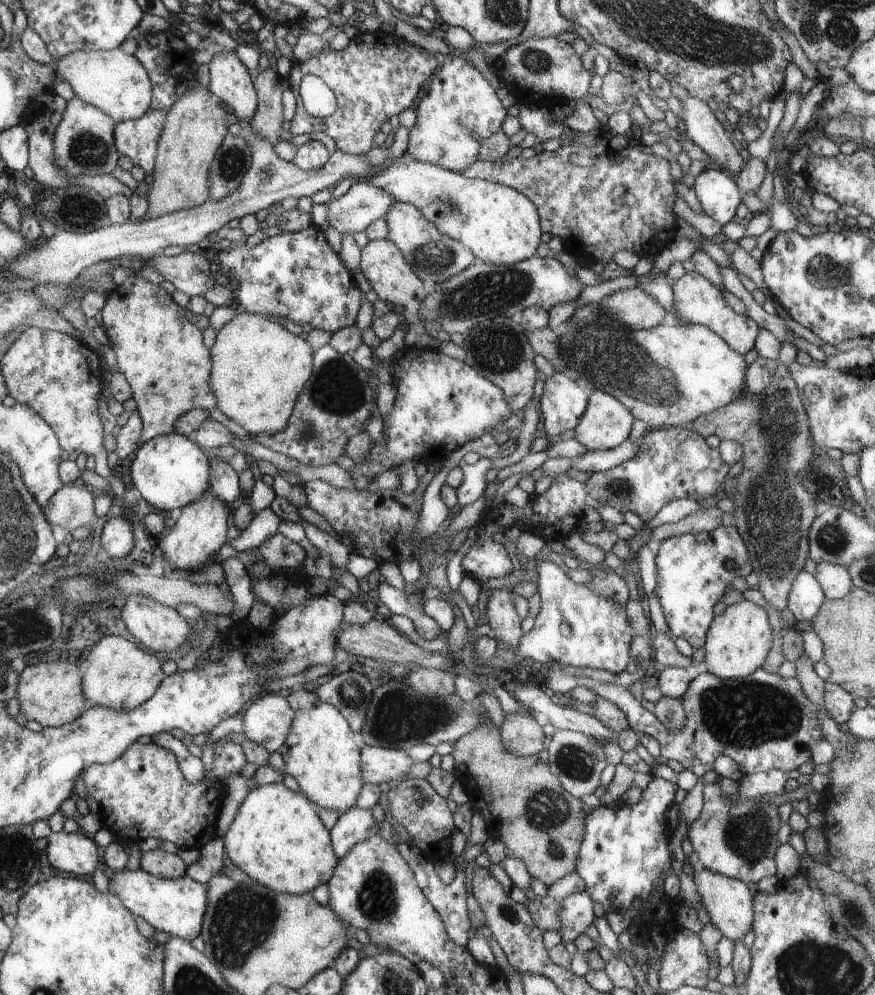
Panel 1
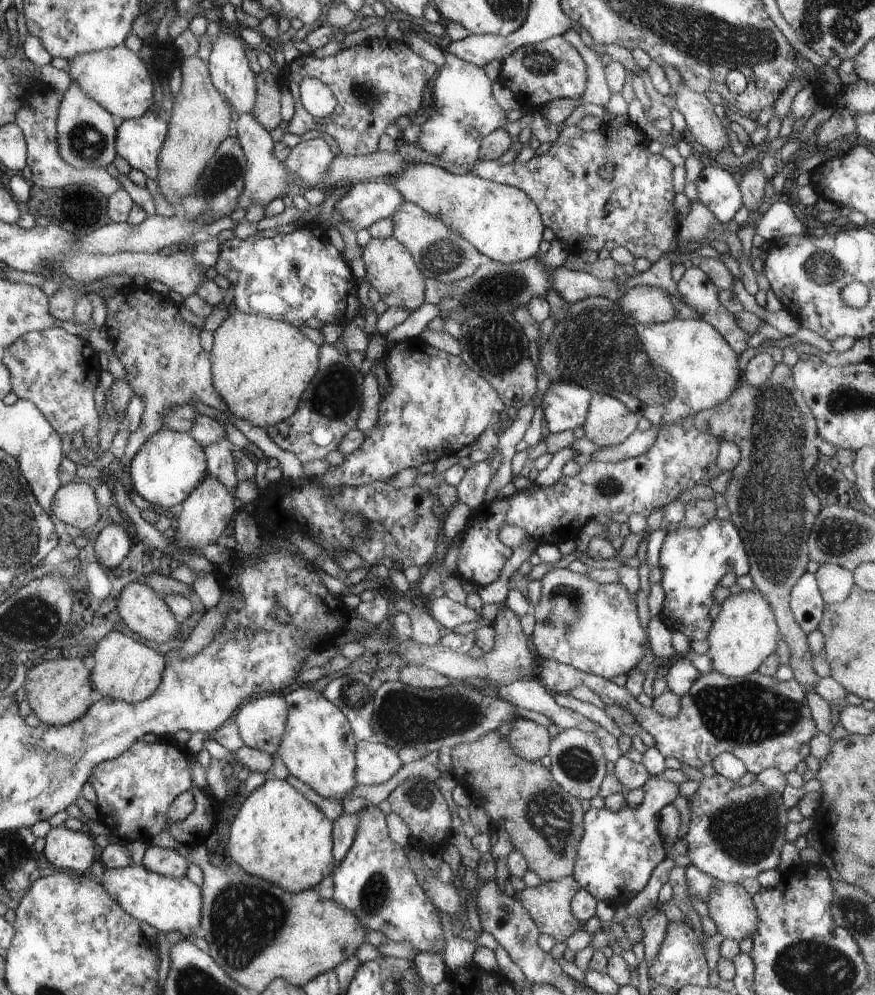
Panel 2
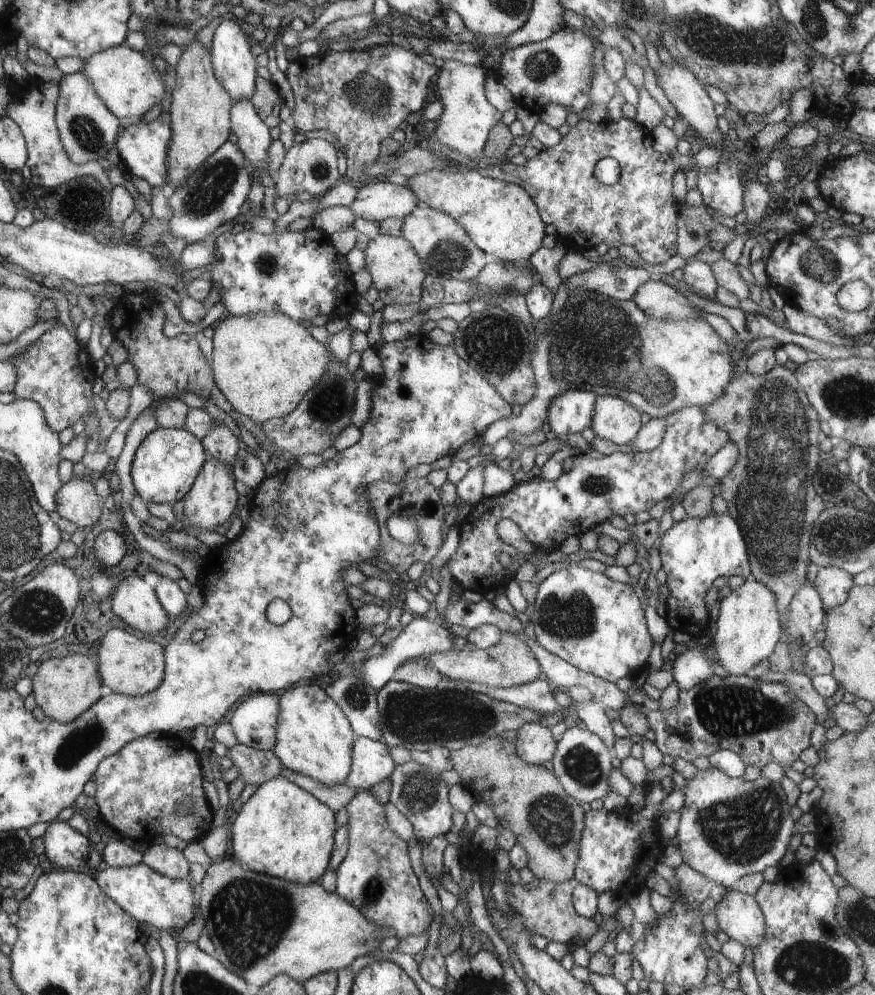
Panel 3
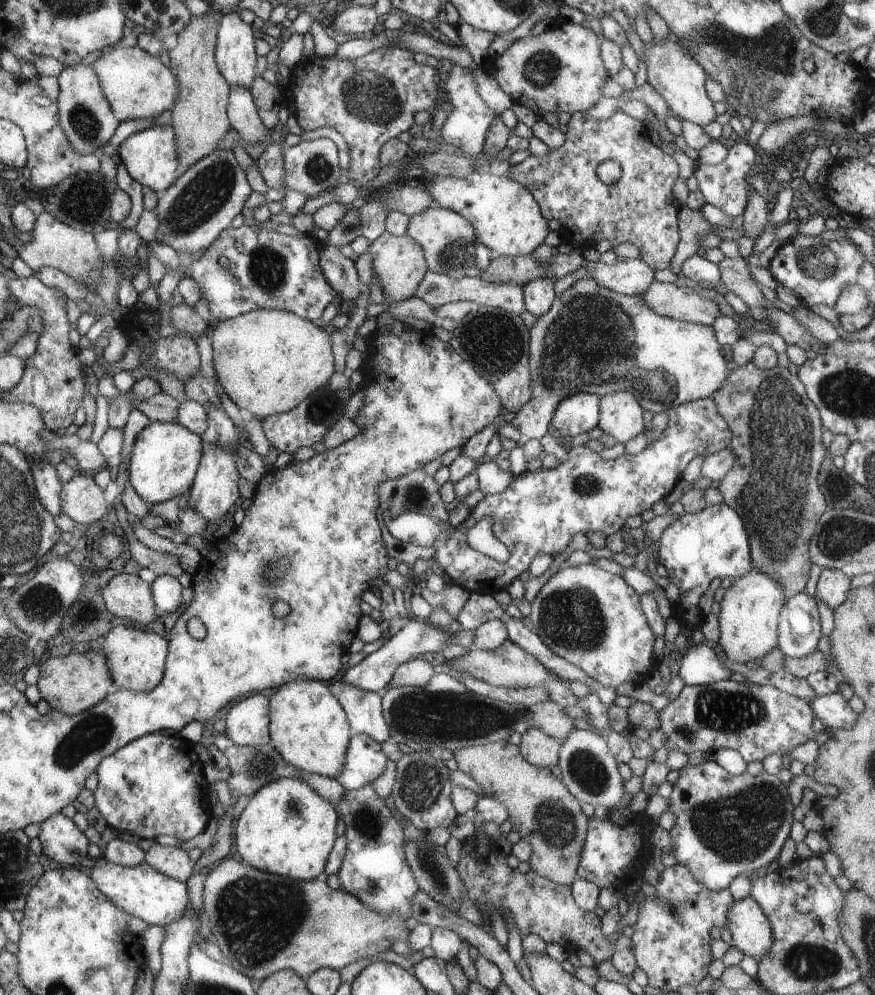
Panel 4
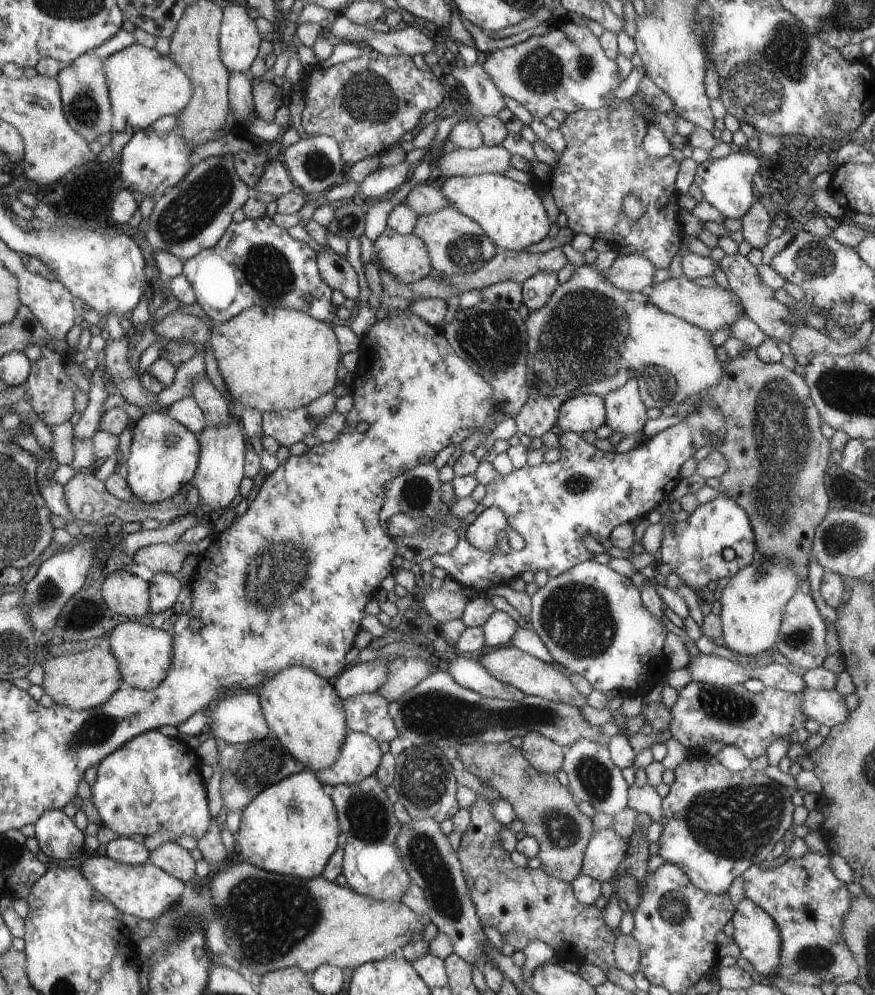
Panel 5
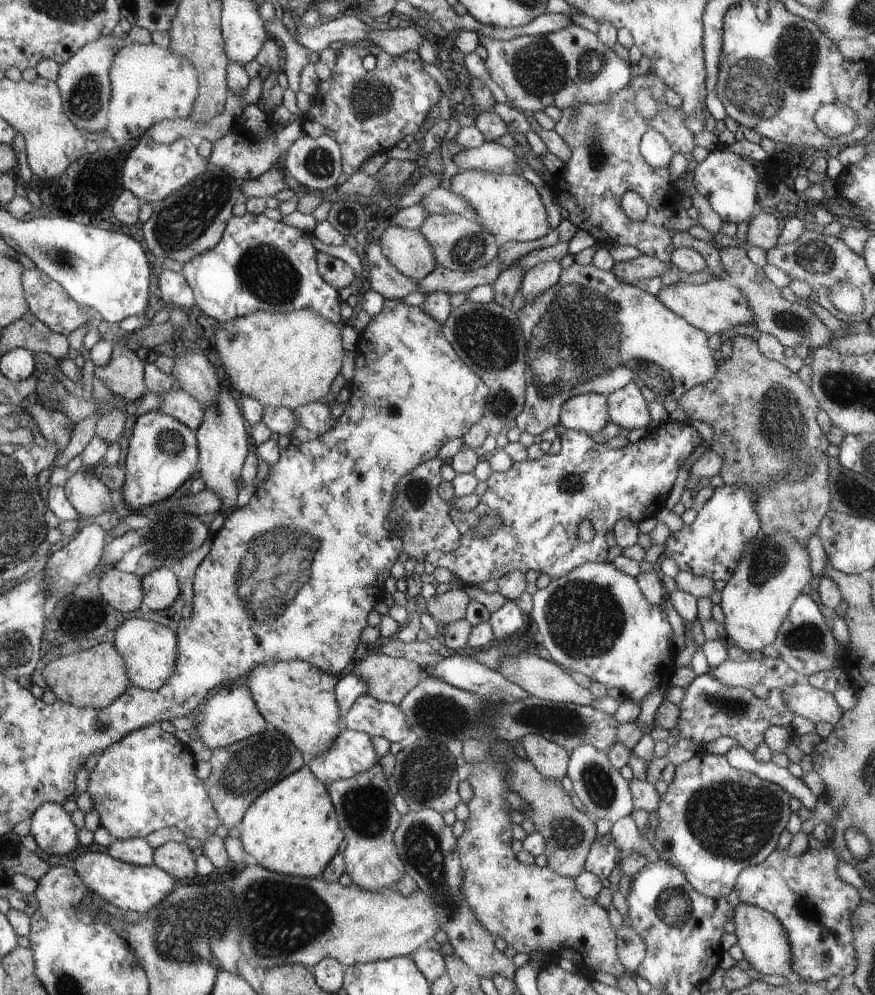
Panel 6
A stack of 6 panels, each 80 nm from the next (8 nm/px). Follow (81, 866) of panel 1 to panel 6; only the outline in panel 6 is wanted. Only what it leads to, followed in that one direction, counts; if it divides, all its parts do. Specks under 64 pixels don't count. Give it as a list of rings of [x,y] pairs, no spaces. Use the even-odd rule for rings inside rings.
[[[44,803],[30,820],[31,835],[34,836],[38,851],[49,856],[70,854],[78,842],[78,830],[71,814],[58,803]]]

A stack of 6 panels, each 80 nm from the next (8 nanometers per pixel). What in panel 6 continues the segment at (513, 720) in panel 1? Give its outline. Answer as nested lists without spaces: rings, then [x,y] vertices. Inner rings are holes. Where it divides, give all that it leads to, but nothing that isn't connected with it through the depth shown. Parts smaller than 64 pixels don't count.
[[[529,734],[521,741],[526,758],[542,776],[561,780],[567,774],[571,753],[559,743],[539,734]]]

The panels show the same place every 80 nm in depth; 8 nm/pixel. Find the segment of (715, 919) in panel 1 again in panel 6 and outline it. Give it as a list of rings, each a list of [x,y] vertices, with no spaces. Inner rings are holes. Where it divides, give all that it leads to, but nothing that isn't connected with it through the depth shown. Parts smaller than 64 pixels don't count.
[[[738,903],[735,906],[733,916],[733,931],[737,936],[737,944],[744,953],[744,958],[760,974],[782,975],[783,977],[793,977],[791,970],[791,946],[787,939],[786,931],[782,923],[763,908],[752,906],[746,903]]]

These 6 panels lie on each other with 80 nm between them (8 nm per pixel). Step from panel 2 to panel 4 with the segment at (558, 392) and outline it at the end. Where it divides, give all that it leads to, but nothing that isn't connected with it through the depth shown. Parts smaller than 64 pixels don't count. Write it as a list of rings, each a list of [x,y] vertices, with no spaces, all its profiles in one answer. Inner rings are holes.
[[[578,393],[562,400],[552,417],[552,426],[566,438],[589,432],[598,424],[599,397],[594,393]]]

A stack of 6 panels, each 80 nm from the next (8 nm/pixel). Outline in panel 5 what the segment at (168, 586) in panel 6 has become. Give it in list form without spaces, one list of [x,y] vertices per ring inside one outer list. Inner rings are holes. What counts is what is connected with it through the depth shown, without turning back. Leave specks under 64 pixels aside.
[[[155,573],[149,582],[149,612],[159,613],[172,608],[184,585],[172,573]]]

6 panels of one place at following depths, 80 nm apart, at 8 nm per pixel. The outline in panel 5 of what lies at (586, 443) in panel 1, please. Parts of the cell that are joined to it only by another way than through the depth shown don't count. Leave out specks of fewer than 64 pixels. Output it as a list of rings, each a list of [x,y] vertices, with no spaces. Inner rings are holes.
[[[631,378],[625,385],[608,393],[605,402],[605,424],[623,438],[639,436],[648,420],[647,406],[640,398],[639,385]]]

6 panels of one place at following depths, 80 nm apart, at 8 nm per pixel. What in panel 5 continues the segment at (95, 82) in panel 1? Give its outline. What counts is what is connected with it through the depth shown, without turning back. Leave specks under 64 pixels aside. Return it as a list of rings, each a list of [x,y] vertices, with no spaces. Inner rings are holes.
[[[134,43],[103,59],[103,67],[114,114],[113,132],[125,126],[133,126],[138,131],[164,115],[176,117],[191,100],[194,90],[191,78],[173,59],[161,56],[155,48]]]

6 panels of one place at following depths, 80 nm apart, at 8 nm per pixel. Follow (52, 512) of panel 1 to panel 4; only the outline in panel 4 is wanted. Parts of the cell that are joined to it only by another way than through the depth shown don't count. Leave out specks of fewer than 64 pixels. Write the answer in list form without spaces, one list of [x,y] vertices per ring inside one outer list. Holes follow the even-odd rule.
[[[78,472],[63,484],[61,503],[63,512],[83,529],[100,520],[109,510],[114,510],[112,498],[96,484],[93,476]]]

